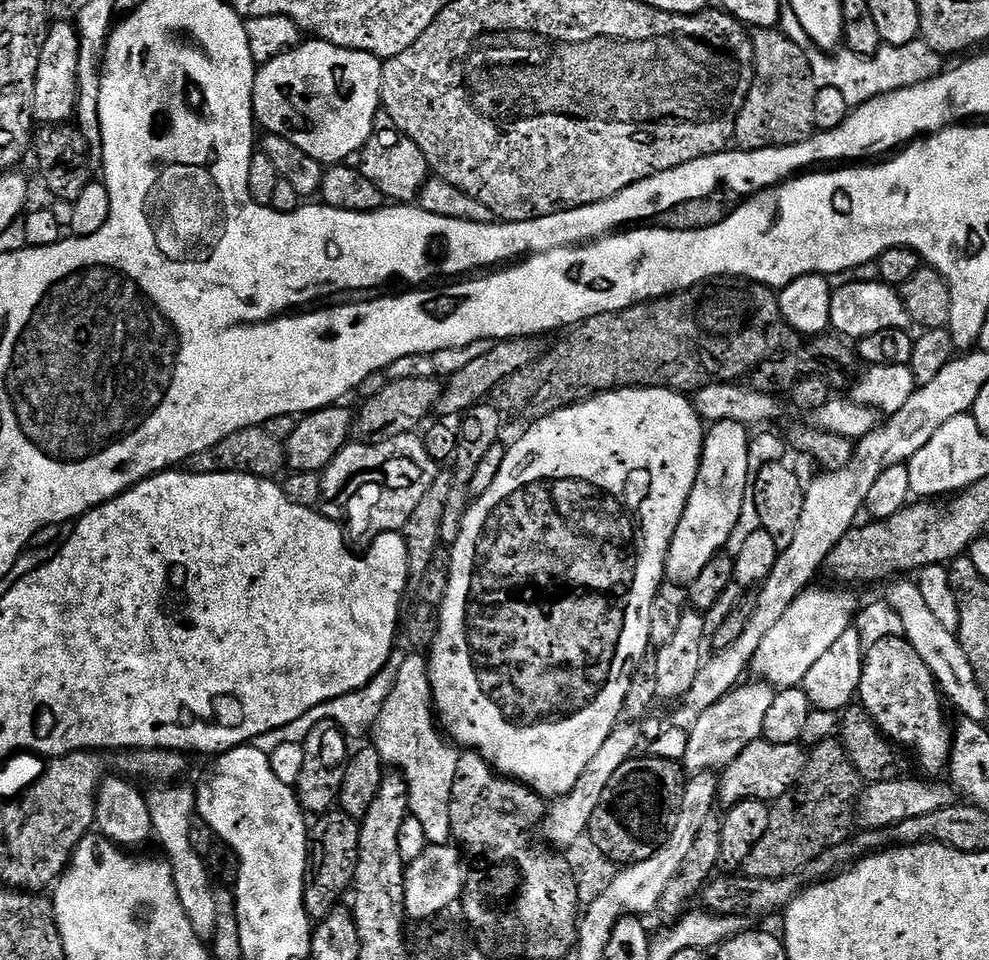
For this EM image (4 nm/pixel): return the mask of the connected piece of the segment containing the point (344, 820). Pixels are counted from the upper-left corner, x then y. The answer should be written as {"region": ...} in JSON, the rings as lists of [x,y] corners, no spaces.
{"region":[[[329,810],[319,817],[317,824],[310,828],[310,855],[308,857],[308,877],[304,879],[304,905],[313,921],[326,919],[341,903],[340,900],[352,886],[352,879],[356,873],[358,850],[360,849],[360,826],[357,817],[348,816],[342,810]]]}

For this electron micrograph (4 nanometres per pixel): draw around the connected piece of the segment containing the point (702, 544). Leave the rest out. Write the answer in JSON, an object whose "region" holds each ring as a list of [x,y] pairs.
{"region":[[[723,420],[707,429],[698,478],[694,482],[694,490],[690,490],[678,530],[674,530],[674,538],[670,542],[664,567],[667,583],[690,585],[711,559],[727,549],[730,534],[734,526],[738,526],[738,518],[742,514],[742,502],[750,494],[749,443],[749,429],[738,422]]]}

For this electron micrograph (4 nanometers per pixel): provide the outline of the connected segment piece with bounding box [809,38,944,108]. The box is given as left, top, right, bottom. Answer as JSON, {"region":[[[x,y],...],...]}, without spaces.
{"region":[[[919,38],[902,47],[881,45],[873,57],[853,57],[852,53],[844,48],[833,56],[819,50],[811,51],[809,60],[817,88],[841,91],[850,108],[862,105],[882,94],[897,92],[899,89],[906,89],[924,80],[930,80],[939,75],[944,68],[941,53],[933,51]]]}

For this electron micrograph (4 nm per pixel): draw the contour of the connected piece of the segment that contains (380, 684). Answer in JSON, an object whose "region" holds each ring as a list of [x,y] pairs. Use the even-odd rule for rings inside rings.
{"region":[[[402,646],[394,648],[391,652],[391,658],[388,660],[385,667],[375,676],[374,679],[364,688],[348,693],[344,696],[339,696],[338,699],[327,700],[324,704],[319,704],[314,710],[307,711],[302,718],[288,723],[284,727],[275,728],[275,730],[267,732],[266,734],[258,735],[252,741],[252,746],[263,753],[270,754],[274,750],[282,746],[283,743],[294,742],[301,744],[306,737],[309,736],[310,731],[318,726],[322,721],[334,721],[343,731],[345,735],[350,738],[367,735],[372,728],[372,724],[377,720],[377,716],[382,705],[389,698],[391,690],[394,688],[394,682],[398,680],[398,673],[400,667],[406,662],[406,658],[410,655],[409,651]]]}

